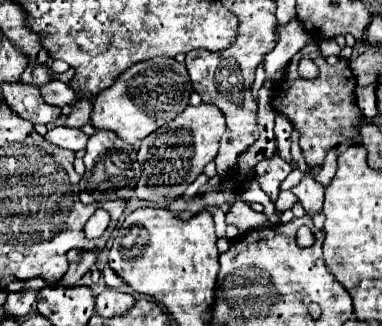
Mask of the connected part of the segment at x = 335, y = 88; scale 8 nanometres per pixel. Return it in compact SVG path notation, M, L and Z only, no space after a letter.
M298 52L286 68L286 72L288 72L286 80L274 84L276 90L274 90L272 106L276 112L288 116L292 126L300 130L300 134L302 134L300 142L306 146L306 152L302 152L304 160L310 168L316 168L316 166L324 164L328 150L336 148L340 142L350 140L352 144L362 144L362 136L360 136L362 112L356 106L356 94L354 94L356 78L346 62L340 60L338 64L330 66L324 60L318 60L320 74L312 80L302 80L298 74L298 60L302 56L304 56L304 52Z

